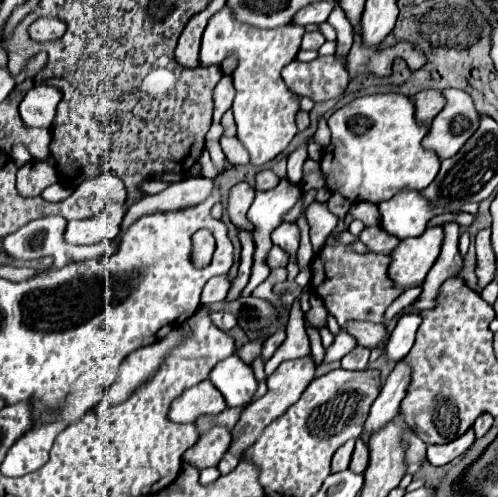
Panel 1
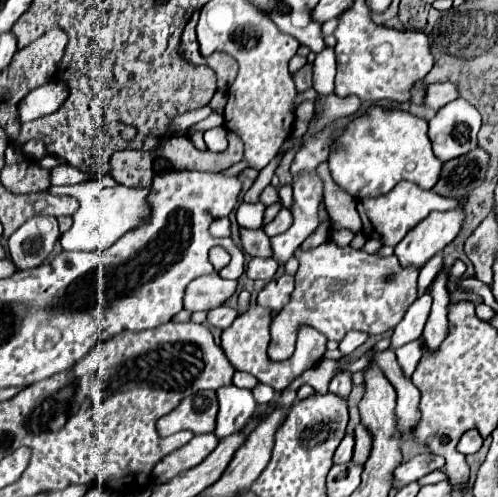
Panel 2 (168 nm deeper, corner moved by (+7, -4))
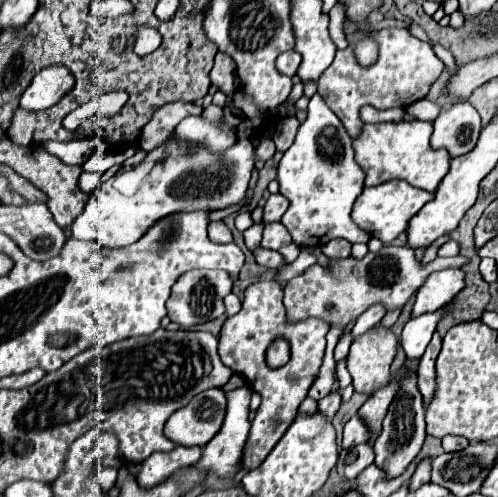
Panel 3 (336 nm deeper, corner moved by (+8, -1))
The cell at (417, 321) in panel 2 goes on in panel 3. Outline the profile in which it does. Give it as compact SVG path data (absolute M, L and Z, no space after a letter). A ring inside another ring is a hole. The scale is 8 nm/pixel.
M442 269L432 273L418 289L412 317L418 317L420 313L428 313L448 305L464 287L466 283L464 283L462 269Z

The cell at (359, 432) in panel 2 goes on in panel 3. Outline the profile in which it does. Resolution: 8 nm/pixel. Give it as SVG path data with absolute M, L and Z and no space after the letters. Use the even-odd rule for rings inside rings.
M412 359L404 361L400 373L398 373L396 377L392 377L392 379L388 381L388 385L384 385L384 389L378 389L378 391L360 407L358 413L364 417L364 421L366 421L368 427L372 429L372 439L370 439L370 443L374 443L374 437L378 437L378 433L380 433L380 429L382 429L382 419L384 419L384 415L386 415L386 411L388 411L388 405L392 403L394 395L396 395L398 389L400 389L400 379L404 377L404 373L408 373L408 369L416 371L416 363L418 363L418 361L412 361Z

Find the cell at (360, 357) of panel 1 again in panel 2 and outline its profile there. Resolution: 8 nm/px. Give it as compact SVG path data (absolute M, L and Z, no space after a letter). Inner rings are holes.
M345 370L337 372L337 374L333 376L331 384L329 384L329 392L333 392L333 394L339 394L339 396L349 396L351 388L353 388L351 372L345 372Z

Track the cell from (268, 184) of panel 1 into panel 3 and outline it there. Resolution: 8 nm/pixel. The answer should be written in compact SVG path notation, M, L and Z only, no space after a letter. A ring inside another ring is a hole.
M270 195L266 205L264 205L264 223L272 223L272 221L280 221L284 211L288 209L288 199L278 195Z

